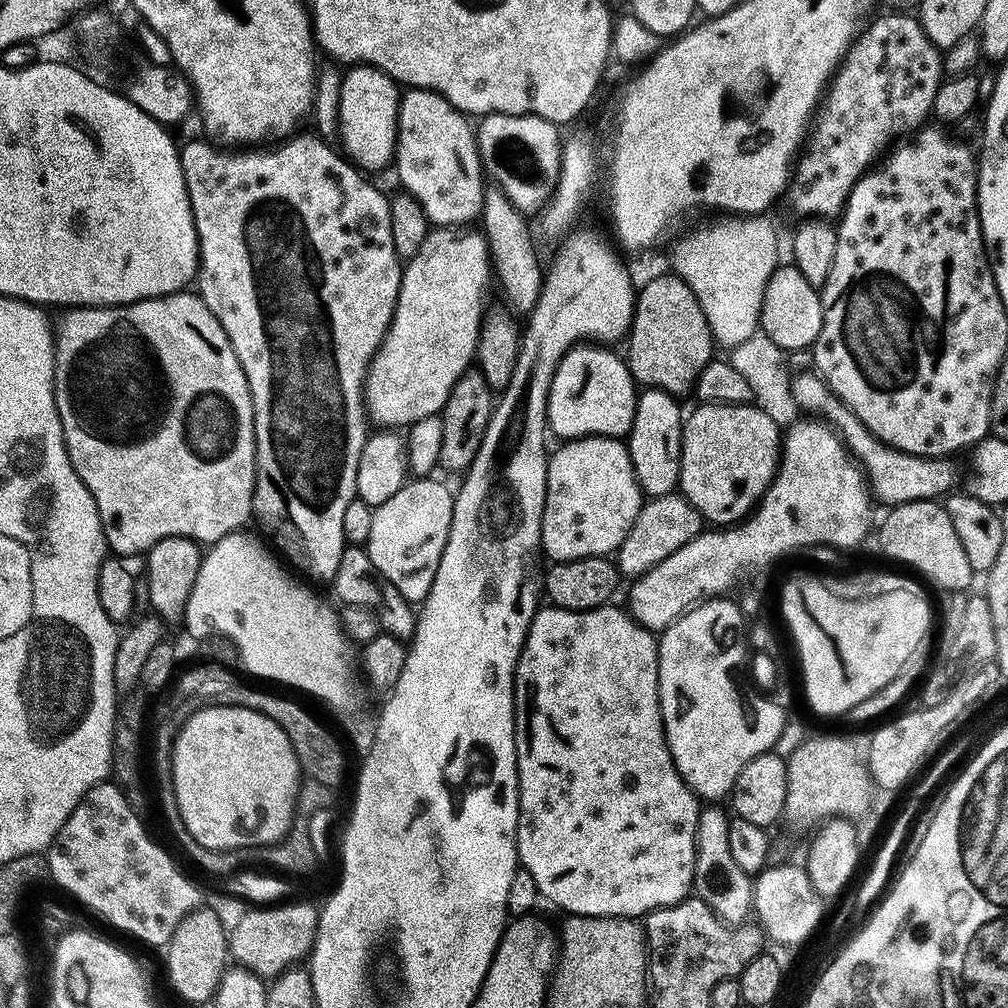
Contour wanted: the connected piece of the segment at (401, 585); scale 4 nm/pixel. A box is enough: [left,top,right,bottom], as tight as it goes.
[366,479,454,602]

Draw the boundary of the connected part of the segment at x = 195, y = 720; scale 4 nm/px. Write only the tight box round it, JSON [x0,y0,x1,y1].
[170,706,302,853]

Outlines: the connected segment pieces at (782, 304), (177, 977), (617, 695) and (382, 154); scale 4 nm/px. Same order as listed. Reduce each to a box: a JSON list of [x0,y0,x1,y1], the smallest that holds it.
[[760,264,824,350],[166,906,230,1004],[516,602,701,918],[338,66,401,170]]

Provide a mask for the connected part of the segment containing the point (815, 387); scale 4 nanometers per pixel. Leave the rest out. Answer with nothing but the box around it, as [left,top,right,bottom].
[791,370,956,506]

